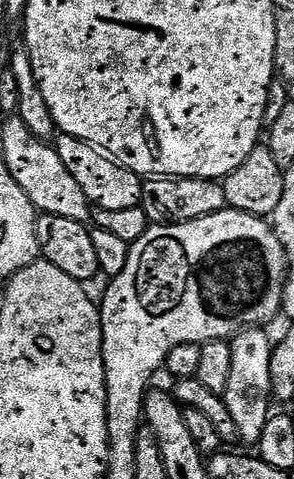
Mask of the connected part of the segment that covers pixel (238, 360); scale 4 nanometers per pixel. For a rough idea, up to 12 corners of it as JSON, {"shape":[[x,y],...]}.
{"shape":[[262,328],[229,339],[224,395],[238,437],[257,447],[272,413],[274,346]]}

